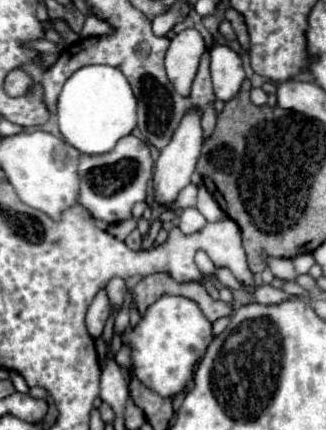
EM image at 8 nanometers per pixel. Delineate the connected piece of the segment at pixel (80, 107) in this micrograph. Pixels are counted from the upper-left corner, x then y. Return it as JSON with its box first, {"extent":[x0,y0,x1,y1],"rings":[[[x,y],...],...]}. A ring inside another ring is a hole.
{"extent":[58,66,138,154],"rings":[[[84,66],[76,70],[58,96],[58,126],[65,142],[82,154],[108,154],[116,142],[138,124],[136,98],[126,76],[114,66]]]}

